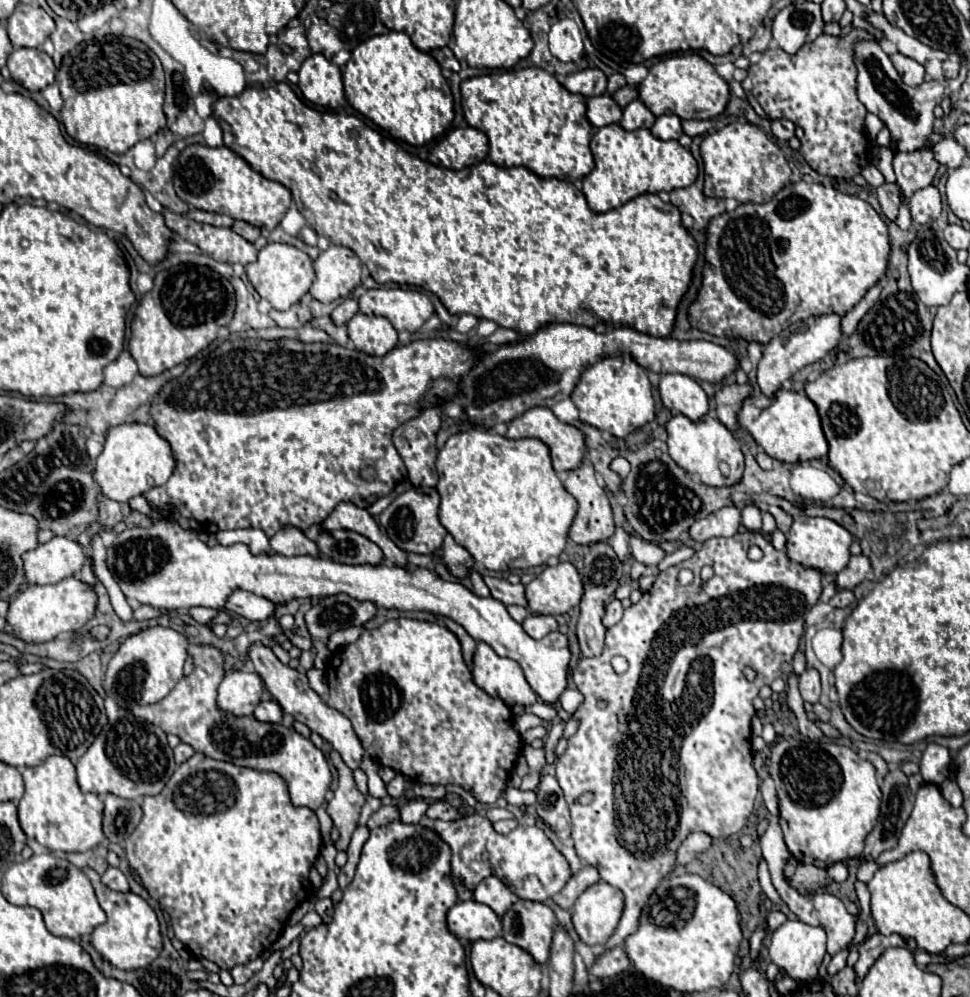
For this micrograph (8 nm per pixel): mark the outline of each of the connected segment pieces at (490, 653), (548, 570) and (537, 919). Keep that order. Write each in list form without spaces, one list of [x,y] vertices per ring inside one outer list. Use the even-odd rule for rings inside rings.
[[[479,641],[473,657],[475,685],[487,691],[491,697],[503,699],[509,707],[533,705],[537,701],[535,691],[527,685],[523,669],[513,659],[499,657],[487,643]]]
[[[561,561],[557,565],[547,565],[543,569],[543,573],[539,577],[535,577],[529,585],[527,585],[527,601],[529,601],[529,609],[533,613],[541,613],[541,615],[563,615],[567,613],[571,607],[579,605],[583,597],[583,581],[579,571],[575,569],[573,563],[569,561]]]
[[[517,899],[501,921],[503,937],[509,943],[529,951],[537,963],[545,963],[549,959],[553,929],[557,925],[551,907],[539,901]]]

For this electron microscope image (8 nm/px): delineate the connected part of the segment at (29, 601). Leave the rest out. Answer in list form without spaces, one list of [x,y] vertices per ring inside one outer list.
[[[67,577],[57,585],[29,585],[9,603],[7,623],[13,627],[13,635],[27,643],[51,641],[61,633],[75,633],[87,621],[91,621],[97,605],[97,593],[93,585],[79,581],[77,577]]]

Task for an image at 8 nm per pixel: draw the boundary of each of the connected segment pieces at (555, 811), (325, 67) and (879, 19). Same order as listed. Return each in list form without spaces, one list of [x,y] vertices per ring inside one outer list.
[[[551,775],[541,777],[535,811],[557,833],[557,837],[561,837],[561,839],[569,837],[569,833],[571,833],[569,807],[567,807],[567,801],[565,801],[563,791],[559,789],[559,783],[555,777],[551,777]]]
[[[313,53],[303,61],[299,89],[311,103],[325,109],[337,109],[345,103],[341,69],[321,53]]]
[[[871,13],[871,15],[869,15],[869,21],[871,21],[877,29],[881,29],[883,35],[885,35],[885,39],[893,41],[903,55],[907,55],[907,57],[911,57],[911,59],[915,59],[915,61],[919,61],[919,63],[925,63],[925,61],[929,61],[929,59],[941,59],[941,61],[947,59],[947,53],[927,47],[927,45],[923,45],[921,41],[917,41],[915,37],[907,37],[901,29],[895,29],[895,25],[891,25],[891,23],[889,23],[883,15],[879,15],[879,13]]]

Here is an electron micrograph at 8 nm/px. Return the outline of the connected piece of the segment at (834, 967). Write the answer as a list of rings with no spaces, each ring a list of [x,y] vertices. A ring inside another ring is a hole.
[[[843,951],[843,953],[837,953],[837,955],[833,955],[833,957],[831,957],[831,963],[829,963],[829,967],[827,967],[827,975],[829,975],[829,977],[831,977],[831,975],[835,975],[839,969],[843,969],[843,967],[845,967],[847,953],[849,953],[849,951]]]

